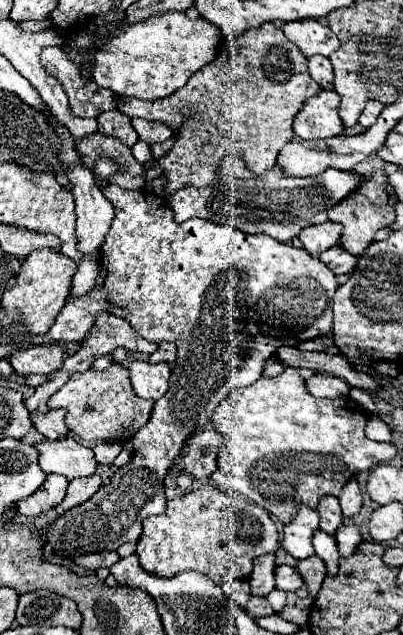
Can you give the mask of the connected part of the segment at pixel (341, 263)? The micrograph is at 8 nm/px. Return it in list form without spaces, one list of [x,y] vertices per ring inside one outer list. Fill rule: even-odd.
[[[339,245],[331,247],[329,251],[319,253],[319,259],[321,259],[321,263],[325,263],[335,275],[351,273],[353,267],[355,267],[355,263],[357,263],[357,257],[347,255],[347,251],[343,251],[343,247],[339,247]]]

